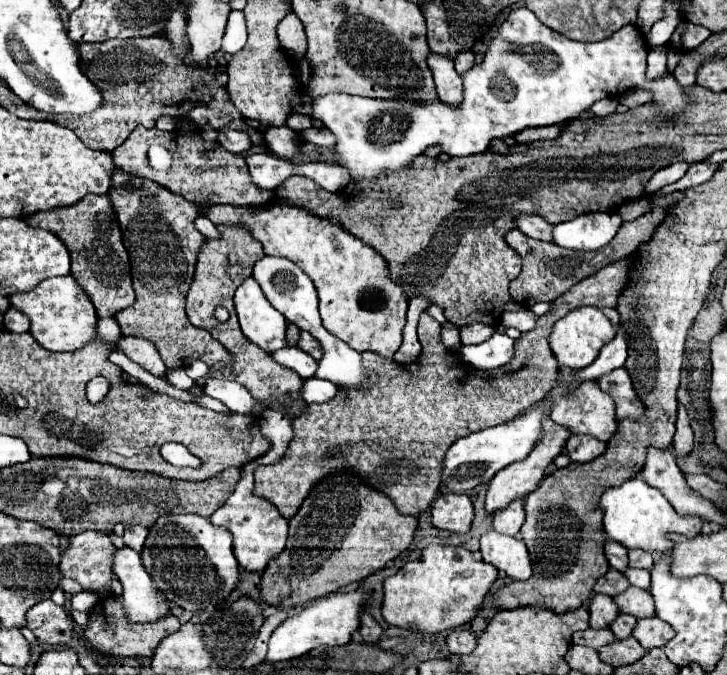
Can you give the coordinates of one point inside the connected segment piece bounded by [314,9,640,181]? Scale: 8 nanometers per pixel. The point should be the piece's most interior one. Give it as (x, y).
(531, 76)

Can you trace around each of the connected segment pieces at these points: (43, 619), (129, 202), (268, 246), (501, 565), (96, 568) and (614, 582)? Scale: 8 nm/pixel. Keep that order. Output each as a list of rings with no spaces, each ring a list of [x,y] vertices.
[[[50,599],[40,601],[38,605],[34,605],[28,611],[26,619],[28,619],[26,627],[40,641],[50,643],[50,645],[58,645],[58,647],[66,647],[70,643],[74,627],[76,627],[76,623],[72,625],[72,621],[68,619],[66,611]]]
[[[116,169],[116,175],[112,177],[108,195],[122,227],[124,245],[130,253],[132,281],[136,291],[136,303],[116,315],[122,335],[150,339],[160,351],[166,369],[188,367],[198,359],[206,365],[232,363],[232,355],[222,347],[222,343],[216,341],[208,331],[194,327],[184,309],[186,293],[194,279],[198,251],[206,243],[206,237],[194,227],[194,219],[200,215],[198,207],[188,203],[184,197],[152,183],[150,179],[132,177],[120,169]]]
[[[278,199],[270,201],[264,209],[258,209],[258,211],[256,209],[248,211],[248,209],[250,207],[214,205],[212,211],[206,213],[206,217],[214,225],[234,225],[234,223],[242,225],[244,229],[248,229],[252,233],[254,239],[258,239],[262,243],[266,255],[286,257],[286,259],[294,261],[296,265],[300,265],[300,269],[304,273],[308,273],[308,277],[316,285],[318,299],[320,299],[320,315],[322,315],[322,323],[324,323],[326,331],[330,331],[334,337],[348,343],[354,351],[360,351],[360,353],[374,351],[386,359],[392,359],[394,353],[398,351],[398,347],[402,345],[402,329],[406,325],[408,295],[404,293],[404,289],[400,285],[396,285],[390,279],[388,263],[384,261],[384,257],[378,251],[374,251],[374,247],[366,245],[364,241],[360,241],[358,237],[348,233],[340,225],[340,221],[336,221],[332,217],[318,217],[312,211],[306,211],[302,207],[296,207],[290,203],[278,203]]]
[[[498,531],[482,535],[480,553],[486,563],[504,571],[514,581],[524,581],[532,575],[532,563],[526,545],[510,535],[502,535]]]
[[[84,531],[70,537],[70,547],[64,551],[60,571],[64,577],[76,579],[84,589],[106,595],[108,579],[112,579],[112,551],[110,537],[100,531]]]
[[[610,569],[600,581],[596,581],[594,585],[594,593],[604,593],[604,595],[610,595],[610,597],[616,597],[620,595],[622,591],[626,591],[630,587],[628,579],[616,571],[616,569]]]

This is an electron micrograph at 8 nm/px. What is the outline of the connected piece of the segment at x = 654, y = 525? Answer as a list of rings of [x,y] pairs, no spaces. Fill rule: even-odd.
[[[634,477],[620,487],[606,489],[600,507],[604,509],[604,531],[612,541],[622,543],[626,549],[644,549],[648,553],[666,553],[674,547],[670,535],[696,537],[702,529],[702,519],[696,515],[678,515],[668,499],[642,477]]]

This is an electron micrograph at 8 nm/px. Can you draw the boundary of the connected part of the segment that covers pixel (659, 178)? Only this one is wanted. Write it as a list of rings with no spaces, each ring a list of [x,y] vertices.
[[[672,163],[664,169],[660,169],[652,179],[648,179],[646,187],[644,187],[644,193],[646,195],[652,195],[654,191],[660,191],[662,187],[670,185],[670,183],[676,183],[678,179],[682,179],[688,171],[688,165],[686,163]]]

